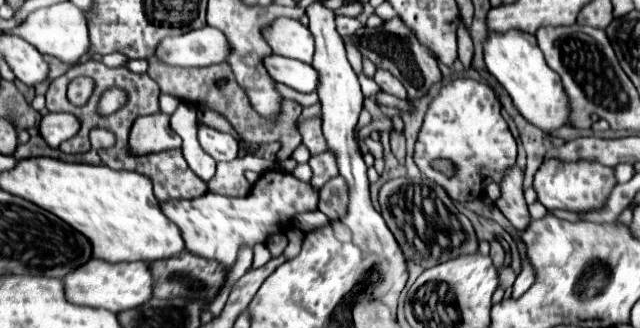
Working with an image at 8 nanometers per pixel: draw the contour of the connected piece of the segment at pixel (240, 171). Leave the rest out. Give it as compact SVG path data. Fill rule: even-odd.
M246 155L244 159L234 159L230 163L218 163L216 175L206 183L210 193L220 193L220 195L228 195L228 197L244 197L250 193L250 183L244 177L244 171L256 171L256 173L264 173L274 169L276 163L254 157L254 155Z

